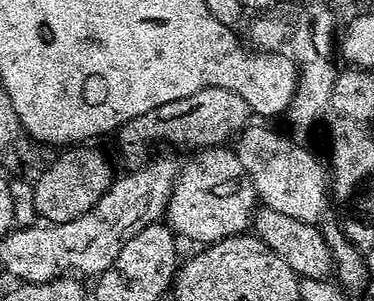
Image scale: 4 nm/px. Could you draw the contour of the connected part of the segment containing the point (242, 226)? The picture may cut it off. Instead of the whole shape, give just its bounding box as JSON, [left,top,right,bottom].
[166,146,258,245]

